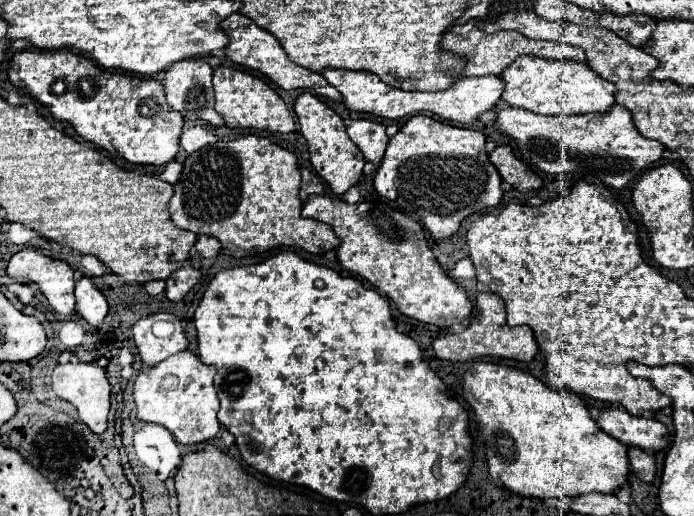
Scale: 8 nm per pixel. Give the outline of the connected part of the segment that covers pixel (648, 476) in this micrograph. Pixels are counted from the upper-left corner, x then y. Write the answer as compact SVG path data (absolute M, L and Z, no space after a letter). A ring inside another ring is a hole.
M629 446L629 464L631 464L631 470L645 482L653 482L655 478L655 460L653 460L653 454L643 450L643 448L635 448L635 446Z

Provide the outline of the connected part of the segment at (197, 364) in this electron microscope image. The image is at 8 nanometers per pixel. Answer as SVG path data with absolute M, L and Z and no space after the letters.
M183 350L151 368L143 368L133 386L137 418L165 426L181 444L199 444L215 438L221 426L217 420L219 398L213 388L213 376L215 368L203 364L191 350Z

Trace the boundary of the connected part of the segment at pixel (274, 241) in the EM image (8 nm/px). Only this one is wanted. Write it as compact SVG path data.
M245 134L239 140L219 140L187 156L187 160L183 162L181 178L173 186L175 194L169 200L169 214L179 228L191 230L193 234L215 236L221 242L223 252L235 258L243 258L253 252L293 246L303 248L311 254L323 254L331 248L337 248L339 238L335 236L331 226L301 216L299 186L301 174L293 152L273 144L267 138Z

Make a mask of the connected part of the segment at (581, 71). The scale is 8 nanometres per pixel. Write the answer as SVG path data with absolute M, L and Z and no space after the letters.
M519 56L507 70L501 72L501 78L505 80L503 100L509 106L515 108L527 108L535 114L601 114L609 110L611 104L615 104L615 84L599 78L587 64L575 62L575 60L545 60L537 56Z

